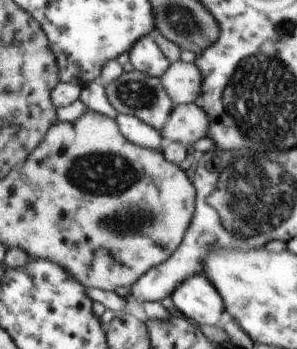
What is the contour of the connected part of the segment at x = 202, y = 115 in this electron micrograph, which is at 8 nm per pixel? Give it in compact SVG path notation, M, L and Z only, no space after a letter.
M197 103L177 105L169 124L161 132L166 142L177 141L193 146L210 135L210 123L212 121L208 111Z

